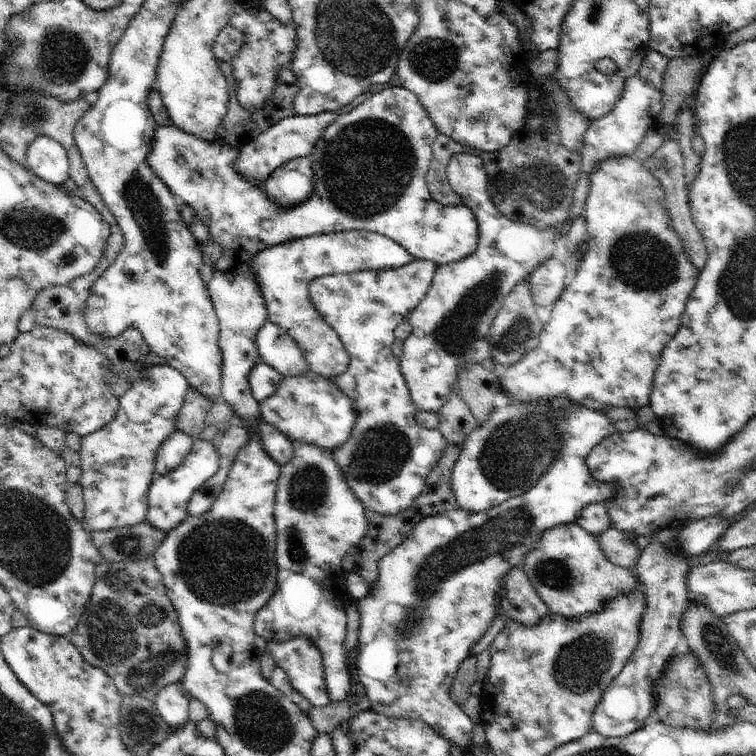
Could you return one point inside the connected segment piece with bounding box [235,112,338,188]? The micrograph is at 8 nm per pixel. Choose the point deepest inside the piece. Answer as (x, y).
(294, 137)

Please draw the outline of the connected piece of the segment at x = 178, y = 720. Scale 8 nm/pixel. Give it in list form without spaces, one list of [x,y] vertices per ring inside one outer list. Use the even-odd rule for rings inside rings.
[[[179,681],[160,689],[153,700],[158,708],[158,714],[166,720],[171,730],[178,730],[188,722],[188,702],[191,698],[184,692]]]

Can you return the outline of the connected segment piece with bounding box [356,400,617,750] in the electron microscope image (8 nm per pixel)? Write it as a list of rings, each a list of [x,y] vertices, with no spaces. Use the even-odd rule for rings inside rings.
[[[568,400],[554,401],[552,408],[552,420],[558,428],[558,436],[560,436],[560,446],[556,458],[552,460],[550,468],[540,476],[540,480],[528,490],[528,492],[515,496],[505,500],[502,504],[494,506],[487,511],[480,511],[476,513],[466,512],[463,508],[456,507],[452,510],[444,510],[438,514],[433,514],[428,518],[422,520],[416,524],[416,528],[410,532],[410,536],[403,540],[392,552],[388,552],[380,562],[378,562],[378,578],[374,583],[370,583],[370,592],[368,596],[362,596],[356,600],[356,607],[360,614],[360,626],[359,626],[359,643],[356,656],[356,668],[358,673],[358,680],[360,684],[364,686],[366,690],[366,696],[370,700],[369,710],[374,710],[378,714],[388,716],[388,718],[408,718],[408,720],[422,720],[426,722],[430,728],[433,728],[442,738],[450,740],[452,744],[460,746],[463,750],[472,745],[472,731],[474,725],[470,720],[470,717],[455,703],[450,696],[450,689],[452,682],[456,676],[456,672],[462,663],[468,656],[471,656],[470,650],[486,634],[492,620],[498,618],[500,610],[500,598],[505,596],[504,580],[506,574],[514,567],[524,562],[525,556],[534,550],[538,545],[538,540],[542,538],[542,534],[550,528],[556,528],[556,526],[562,526],[562,524],[574,524],[576,520],[580,518],[582,510],[590,504],[594,503],[607,503],[610,498],[616,496],[614,492],[614,484],[602,484],[598,482],[590,472],[586,458],[588,458],[589,452],[596,446],[601,440],[604,440],[607,436],[614,434],[616,428],[612,424],[611,420],[608,420],[604,414],[600,411],[590,410],[588,407],[579,405],[578,403],[572,403]]]

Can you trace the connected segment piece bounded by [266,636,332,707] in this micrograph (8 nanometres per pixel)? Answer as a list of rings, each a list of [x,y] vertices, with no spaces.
[[[296,636],[290,642],[267,642],[266,652],[274,656],[278,667],[282,668],[290,678],[292,688],[298,690],[312,704],[312,707],[328,706],[332,702],[326,688],[320,650],[312,644],[312,640],[308,640],[306,636]]]

